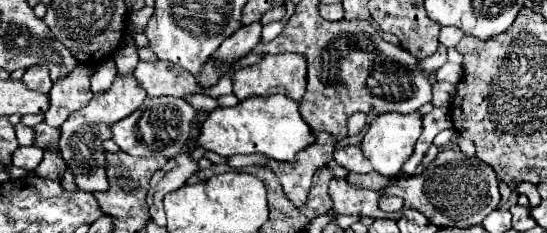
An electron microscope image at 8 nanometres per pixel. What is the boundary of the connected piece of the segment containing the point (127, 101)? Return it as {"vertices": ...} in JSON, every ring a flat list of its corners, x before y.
{"vertices":[[116,74,110,90,94,94,92,102,88,102,80,110,76,110,76,114,72,114,60,126,62,136,60,136,58,148,60,148,60,154,66,160,66,164,76,166,74,176,76,176,76,184,80,190,84,190,84,192,108,190,108,180,106,180,106,170,104,170,106,158,104,158,102,142,112,138,112,132,110,132,112,124,126,118,134,110,138,110,146,96,148,94,144,94,144,88,136,82,136,78,132,78,132,74,126,74,126,76]]}

